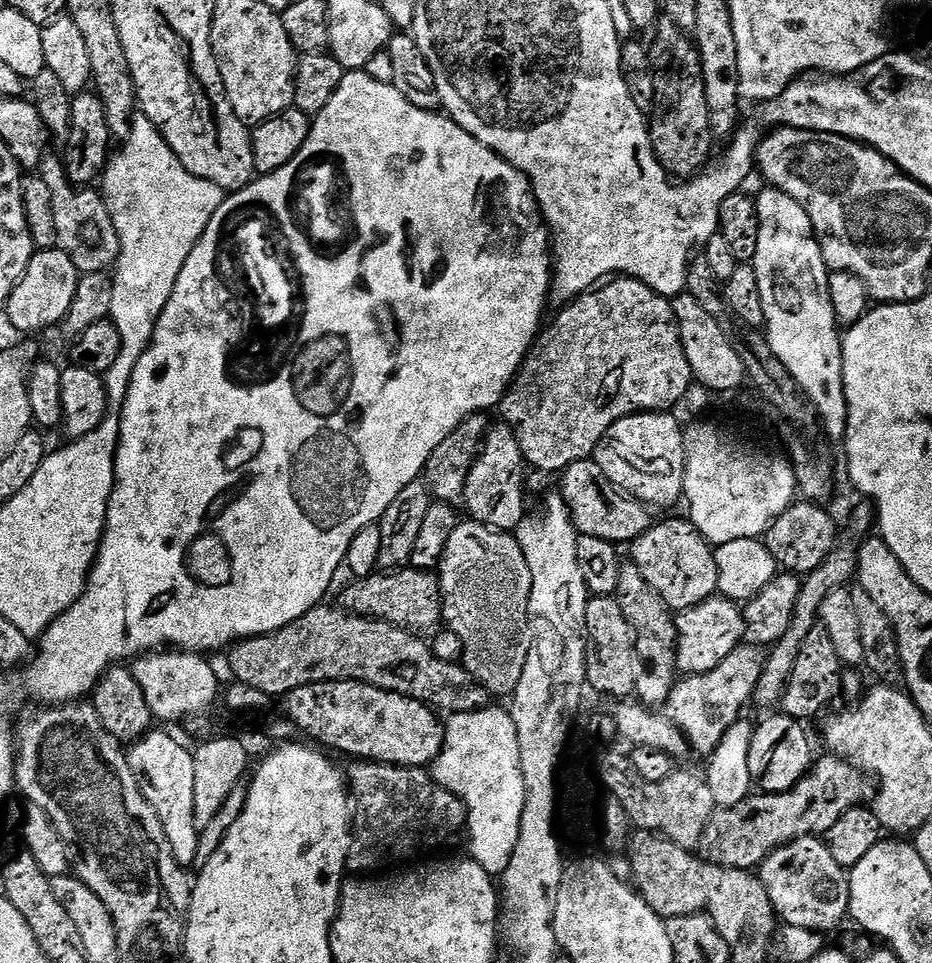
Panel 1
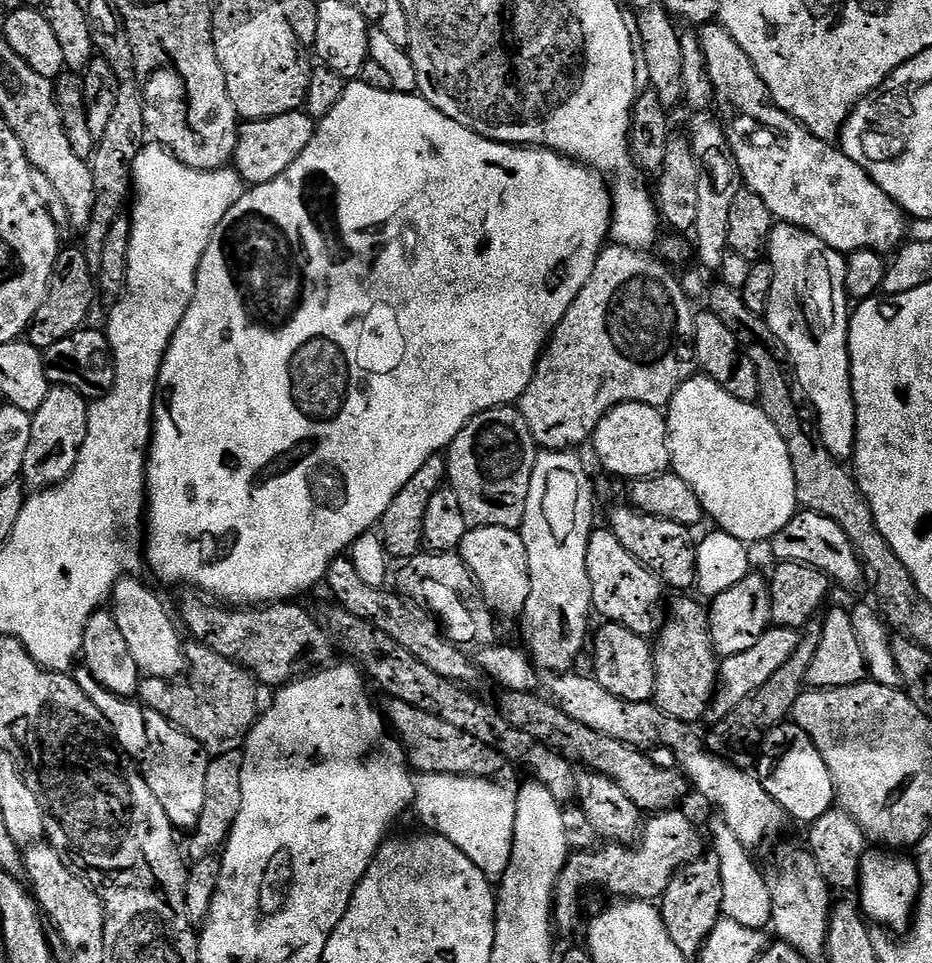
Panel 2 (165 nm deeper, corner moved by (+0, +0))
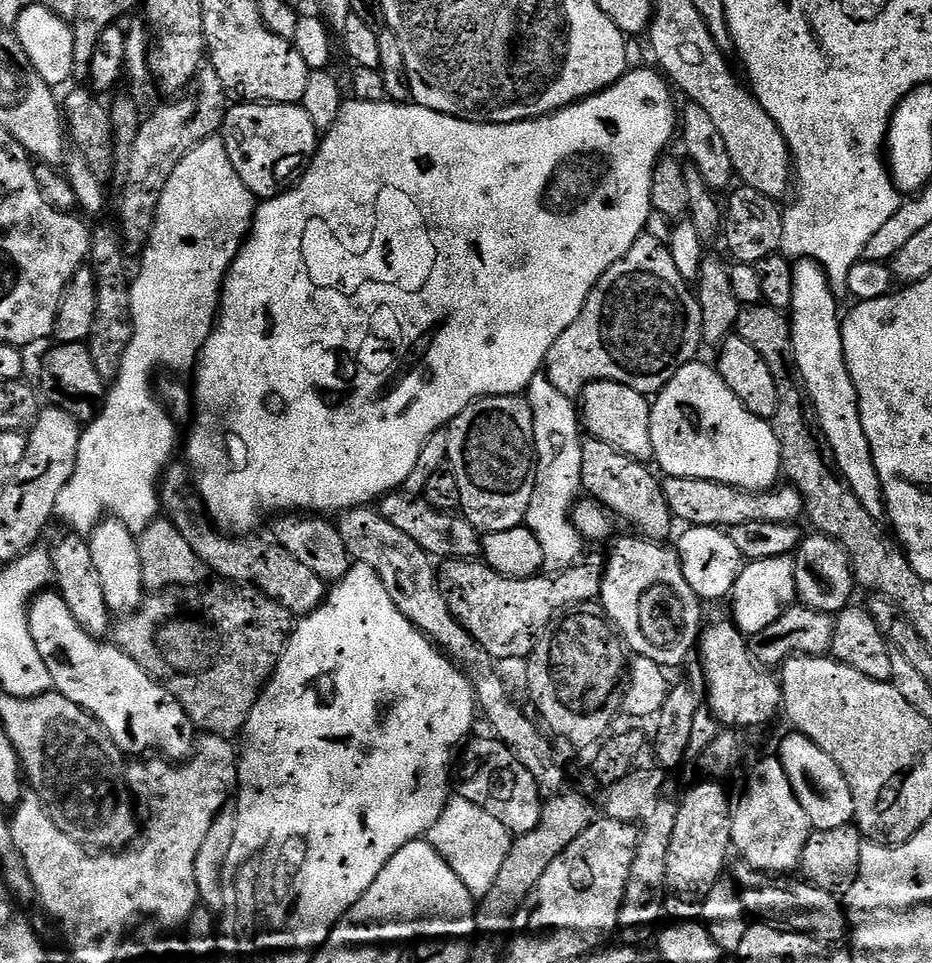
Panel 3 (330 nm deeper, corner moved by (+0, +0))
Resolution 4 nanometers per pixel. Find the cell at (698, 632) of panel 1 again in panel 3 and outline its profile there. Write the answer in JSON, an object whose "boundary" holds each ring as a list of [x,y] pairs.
{"boundary":[[[791,555],[762,558],[745,563],[730,593],[732,616],[737,628],[749,638],[759,637],[781,614],[793,607],[796,594],[796,562]]]}

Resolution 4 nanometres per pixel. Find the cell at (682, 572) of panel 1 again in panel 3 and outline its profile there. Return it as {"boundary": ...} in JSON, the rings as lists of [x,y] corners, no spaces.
{"boundary":[[[582,439],[582,485],[587,495],[608,509],[613,517],[629,520],[643,539],[664,542],[672,532],[674,517],[666,502],[661,477],[648,467],[647,463],[622,454],[610,442]]]}

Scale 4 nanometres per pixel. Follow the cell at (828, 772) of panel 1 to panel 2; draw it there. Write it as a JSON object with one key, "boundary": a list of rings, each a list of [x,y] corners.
{"boundary":[[[669,810],[649,815],[642,831],[631,846],[605,843],[593,851],[573,851],[556,883],[554,924],[557,929],[572,932],[580,924],[580,899],[591,888],[601,888],[612,898],[659,901],[673,876],[706,852],[706,840],[700,837],[692,820],[681,810]]]}

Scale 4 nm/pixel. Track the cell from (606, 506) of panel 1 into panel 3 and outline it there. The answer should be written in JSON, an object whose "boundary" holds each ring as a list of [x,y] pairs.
{"boundary":[[[677,476],[667,477],[663,481],[666,502],[670,506],[673,517],[677,521],[685,520],[685,525],[693,528],[719,528],[731,530],[734,526],[742,526],[746,522],[778,522],[779,524],[796,524],[799,516],[805,515],[804,497],[797,488],[791,486],[780,486],[775,490],[767,492],[746,492],[742,488],[735,488],[729,484],[719,484],[709,480],[698,478],[678,478]]]}

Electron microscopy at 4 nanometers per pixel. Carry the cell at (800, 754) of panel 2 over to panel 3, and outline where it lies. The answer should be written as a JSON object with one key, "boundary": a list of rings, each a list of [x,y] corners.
{"boundary":[[[793,731],[780,744],[779,759],[783,760],[788,769],[788,777],[796,796],[802,802],[802,806],[808,812],[808,817],[813,829],[838,830],[838,826],[846,826],[856,820],[856,803],[854,794],[834,758],[822,750],[810,738],[806,738],[801,732]]]}

